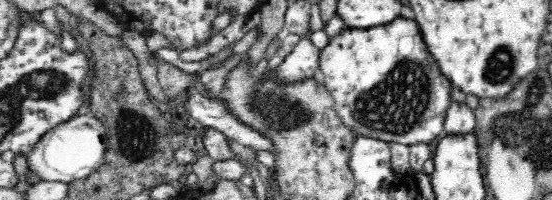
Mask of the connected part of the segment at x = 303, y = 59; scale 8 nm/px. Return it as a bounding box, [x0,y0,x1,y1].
[278,37,320,82]

